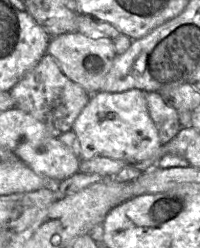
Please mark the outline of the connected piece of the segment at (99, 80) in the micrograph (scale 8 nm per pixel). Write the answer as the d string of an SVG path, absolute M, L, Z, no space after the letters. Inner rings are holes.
M69 32L51 37L47 53L60 65L63 73L84 88L90 95L99 92L117 53L109 37L90 37L80 32Z

